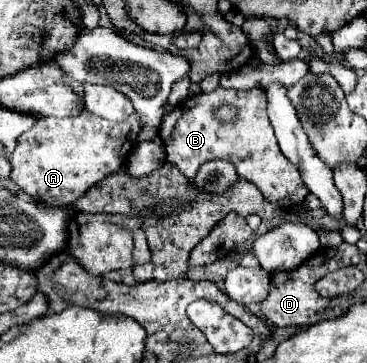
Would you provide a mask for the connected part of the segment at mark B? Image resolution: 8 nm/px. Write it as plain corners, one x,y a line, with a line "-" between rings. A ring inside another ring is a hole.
216,88
210,94
198,94
192,98
186,98
176,108
172,108
160,126
160,138
164,142
166,160
180,168
180,172
186,178
194,178
196,170
214,158
224,158
236,166
236,172
252,182
266,200
270,200
274,206
290,208
304,202
304,198
310,194
306,190
306,184
302,182
298,168
286,160
286,156
280,152
274,130
268,120
267,98
262,88
252,90
224,90
-
218,106
232,106
236,108
236,116
230,122
222,122
218,116
214,116
214,110

